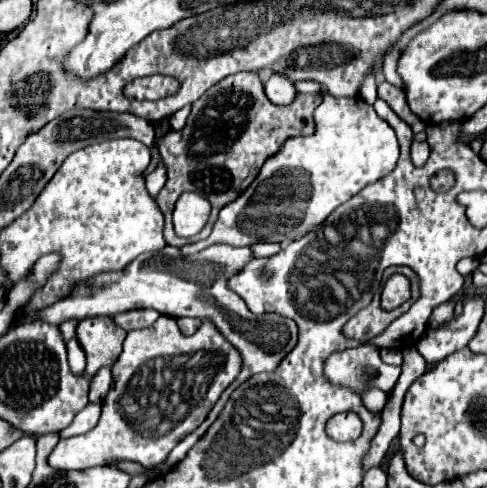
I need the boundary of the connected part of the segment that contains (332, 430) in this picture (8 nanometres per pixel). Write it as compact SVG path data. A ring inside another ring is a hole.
M338 413L326 423L326 435L334 441L354 441L362 431L362 421L354 413Z

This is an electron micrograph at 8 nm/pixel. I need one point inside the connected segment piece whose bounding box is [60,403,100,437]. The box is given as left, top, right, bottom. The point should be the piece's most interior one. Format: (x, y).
(88, 417)

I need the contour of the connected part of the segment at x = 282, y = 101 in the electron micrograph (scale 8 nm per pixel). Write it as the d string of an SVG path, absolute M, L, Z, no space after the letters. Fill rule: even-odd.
M272 75L264 83L264 93L276 105L286 105L286 103L290 103L296 97L296 91L294 91L292 81L286 79L284 75Z

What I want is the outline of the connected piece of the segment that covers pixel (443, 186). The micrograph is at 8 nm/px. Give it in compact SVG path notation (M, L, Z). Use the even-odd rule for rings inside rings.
M440 171L438 175L432 177L432 187L436 191L448 191L454 185L454 175L450 171Z

